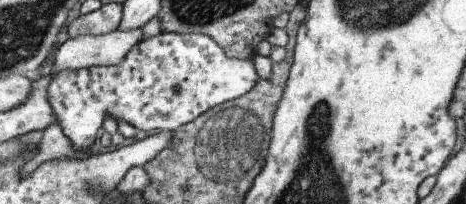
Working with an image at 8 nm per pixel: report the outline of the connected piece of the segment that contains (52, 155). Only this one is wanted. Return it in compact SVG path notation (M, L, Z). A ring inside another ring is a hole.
M55 122L44 131L43 140L40 142L38 152L32 159L19 168L19 175L25 179L46 161L67 157L68 159L86 159L93 155L85 149L76 149L74 144L66 138L63 129Z

